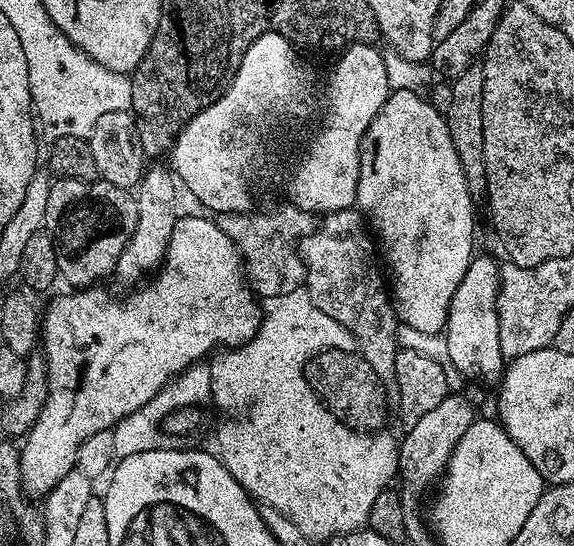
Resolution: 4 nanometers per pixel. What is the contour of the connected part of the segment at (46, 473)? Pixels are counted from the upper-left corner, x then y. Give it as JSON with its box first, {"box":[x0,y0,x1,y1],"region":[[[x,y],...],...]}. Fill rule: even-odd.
{"box":[20,215,262,498],"region":[[[183,215],[178,219],[161,268],[149,282],[127,292],[130,293],[118,301],[102,286],[70,290],[67,296],[56,297],[47,306],[46,313],[41,313],[40,348],[46,353],[50,393],[40,410],[40,418],[20,444],[22,488],[31,498],[46,497],[58,480],[76,468],[78,448],[83,440],[97,432],[111,431],[171,379],[189,366],[205,361],[215,350],[246,344],[262,321],[262,309],[248,287],[244,261],[237,246],[217,222],[202,216]]]}

